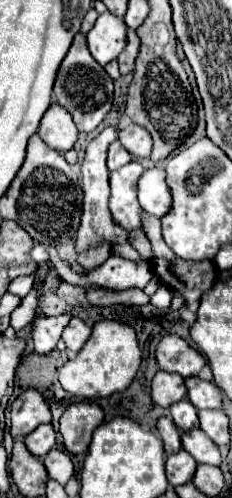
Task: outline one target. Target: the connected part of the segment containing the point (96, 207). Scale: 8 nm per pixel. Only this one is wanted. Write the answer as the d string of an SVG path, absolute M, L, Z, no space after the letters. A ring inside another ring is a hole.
M105 127L97 139L93 139L87 145L87 155L85 161L81 165L81 173L83 173L83 215L81 215L81 225L77 231L77 251L79 249L87 249L87 245L95 245L95 241L107 241L111 245L117 243L117 247L113 247L113 253L123 253L123 257L131 259L131 261L141 261L141 255L129 245L127 241L127 233L119 233L119 229L115 229L115 225L111 225L111 213L107 209L107 197L109 197L109 173L107 173L107 147L117 139L117 129L115 127Z

